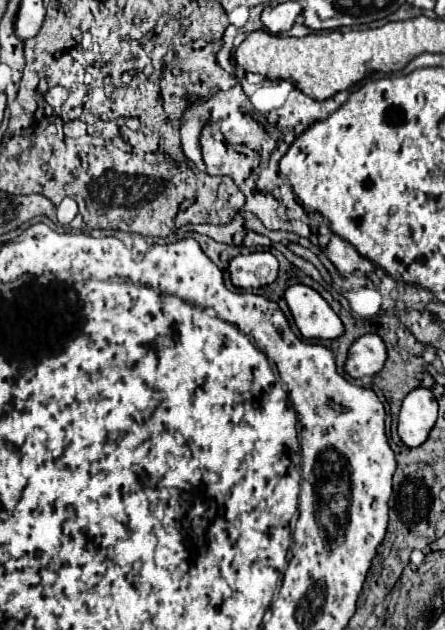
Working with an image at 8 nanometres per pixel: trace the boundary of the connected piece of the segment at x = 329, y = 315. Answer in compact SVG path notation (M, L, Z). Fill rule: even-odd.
M290 285L284 293L294 323L306 339L336 339L344 333L340 317L326 299L308 285Z

